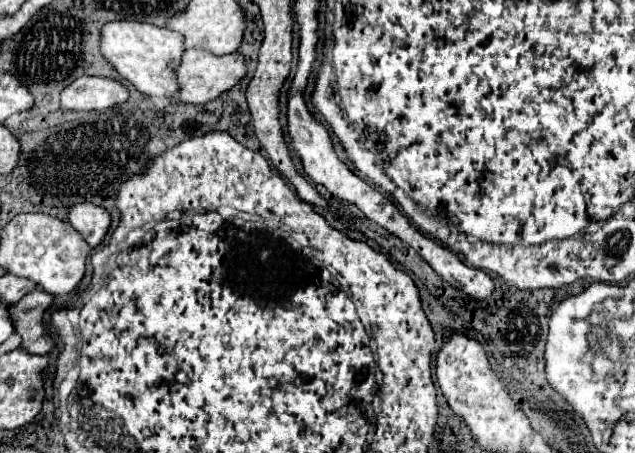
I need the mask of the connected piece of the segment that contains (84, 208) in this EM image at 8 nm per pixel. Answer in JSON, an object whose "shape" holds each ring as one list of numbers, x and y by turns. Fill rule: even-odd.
{"shape":[[84,202,84,204,76,204,70,208,68,222,82,234,82,238,92,248,96,248,104,240,108,228,112,224,112,218,106,208]]}

